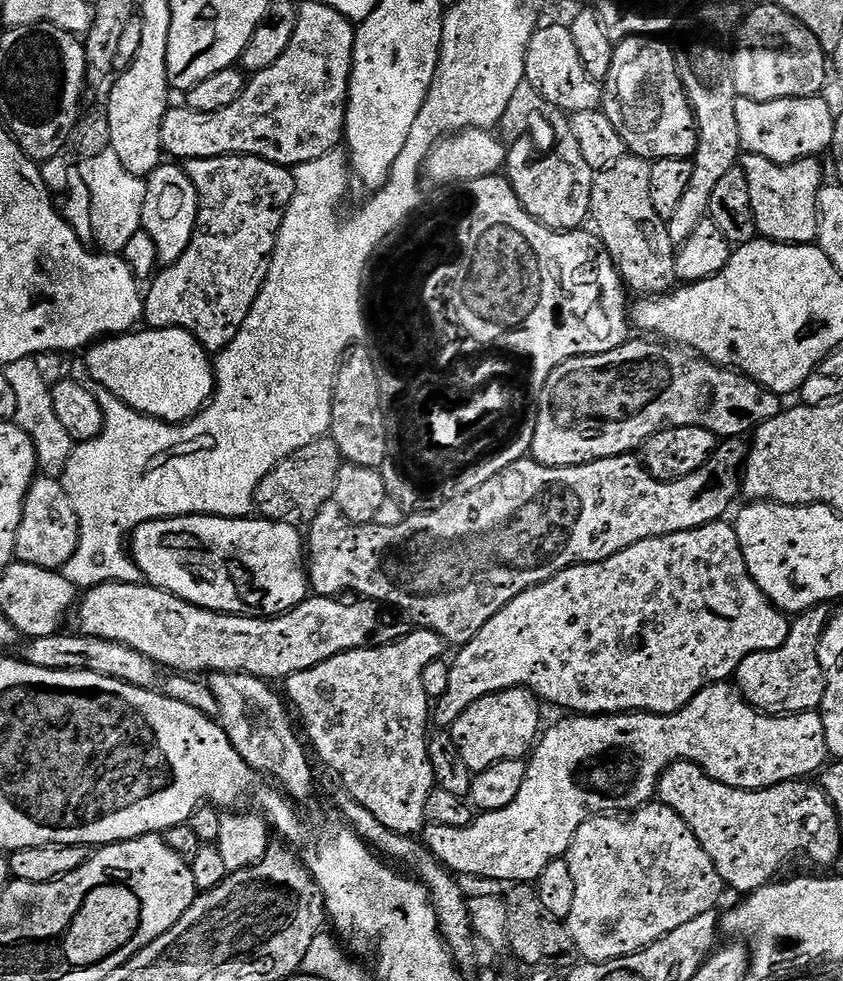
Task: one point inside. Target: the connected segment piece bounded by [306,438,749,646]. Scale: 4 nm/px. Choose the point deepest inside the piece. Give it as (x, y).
(451, 569)

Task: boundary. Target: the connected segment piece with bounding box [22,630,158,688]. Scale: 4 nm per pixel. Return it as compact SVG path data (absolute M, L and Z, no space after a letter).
M61 630L46 638L29 639L25 644L28 645L25 646L24 653L22 653L24 663L33 664L42 670L102 674L106 678L114 678L118 682L126 682L130 686L139 688L152 688L155 685L158 665L153 660L146 654L140 654L138 650L132 650L130 646L110 642L106 638L94 638L79 634L71 636L68 630Z

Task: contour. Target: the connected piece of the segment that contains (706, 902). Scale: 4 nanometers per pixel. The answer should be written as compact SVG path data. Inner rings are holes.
M649 802L625 816L591 816L578 826L566 859L570 874L574 874L574 910L566 923L577 953L593 964L641 952L678 926L713 911L720 900L722 881L710 854L702 850L702 842L694 838L683 818L659 802Z

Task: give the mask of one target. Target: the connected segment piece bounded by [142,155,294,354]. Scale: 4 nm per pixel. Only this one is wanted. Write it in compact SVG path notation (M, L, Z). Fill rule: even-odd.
M215 156L187 161L186 171L200 199L194 238L176 264L157 271L144 296L143 323L149 329L182 328L195 336L209 353L219 353L236 337L246 314L254 306L274 254L282 218L294 198L294 178L283 164L257 156Z

